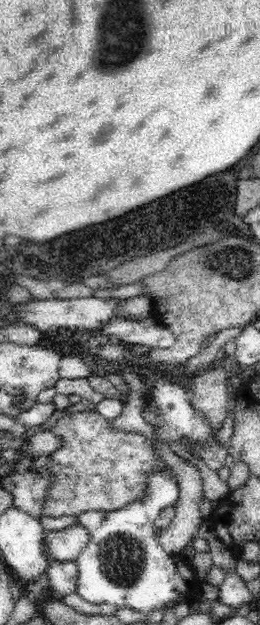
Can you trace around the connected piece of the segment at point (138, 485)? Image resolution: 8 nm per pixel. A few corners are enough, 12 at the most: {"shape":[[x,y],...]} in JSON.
{"shape":[[60,417],[42,513],[116,511],[146,495],[142,433]]}

